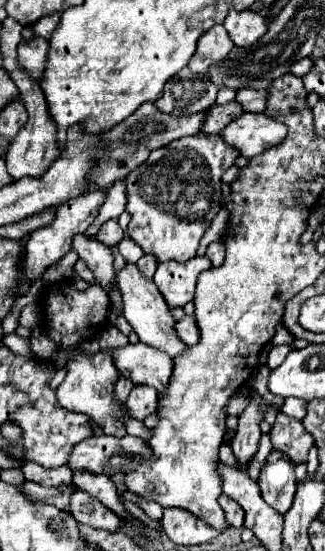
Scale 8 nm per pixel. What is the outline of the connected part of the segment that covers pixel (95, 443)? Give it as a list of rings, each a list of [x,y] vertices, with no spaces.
[[[91,436],[71,450],[65,466],[71,472],[91,472],[91,474],[125,474],[137,464],[153,456],[145,440],[135,436],[113,438],[113,436]]]

